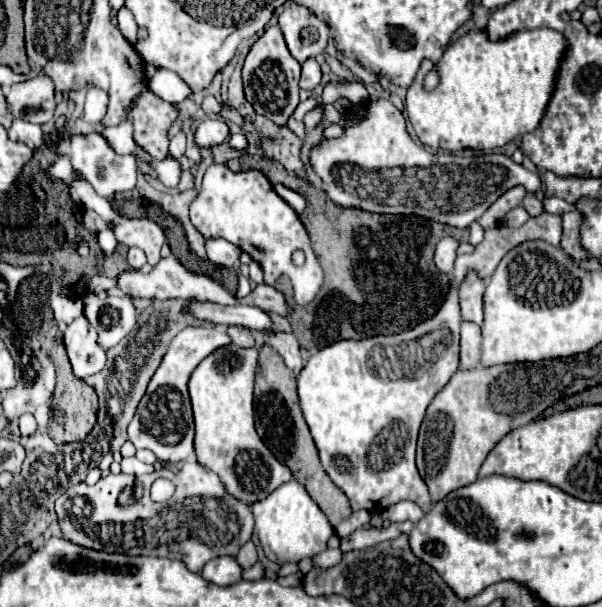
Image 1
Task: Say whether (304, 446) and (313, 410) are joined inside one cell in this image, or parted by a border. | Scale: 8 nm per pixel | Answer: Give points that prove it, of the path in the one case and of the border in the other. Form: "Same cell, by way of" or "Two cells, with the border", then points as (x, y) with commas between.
Two cells, with the border (297, 373), (297, 394), (304, 419), (316, 444), (322, 467), (328, 474), (328, 477), (334, 482), (334, 485), (339, 489)

